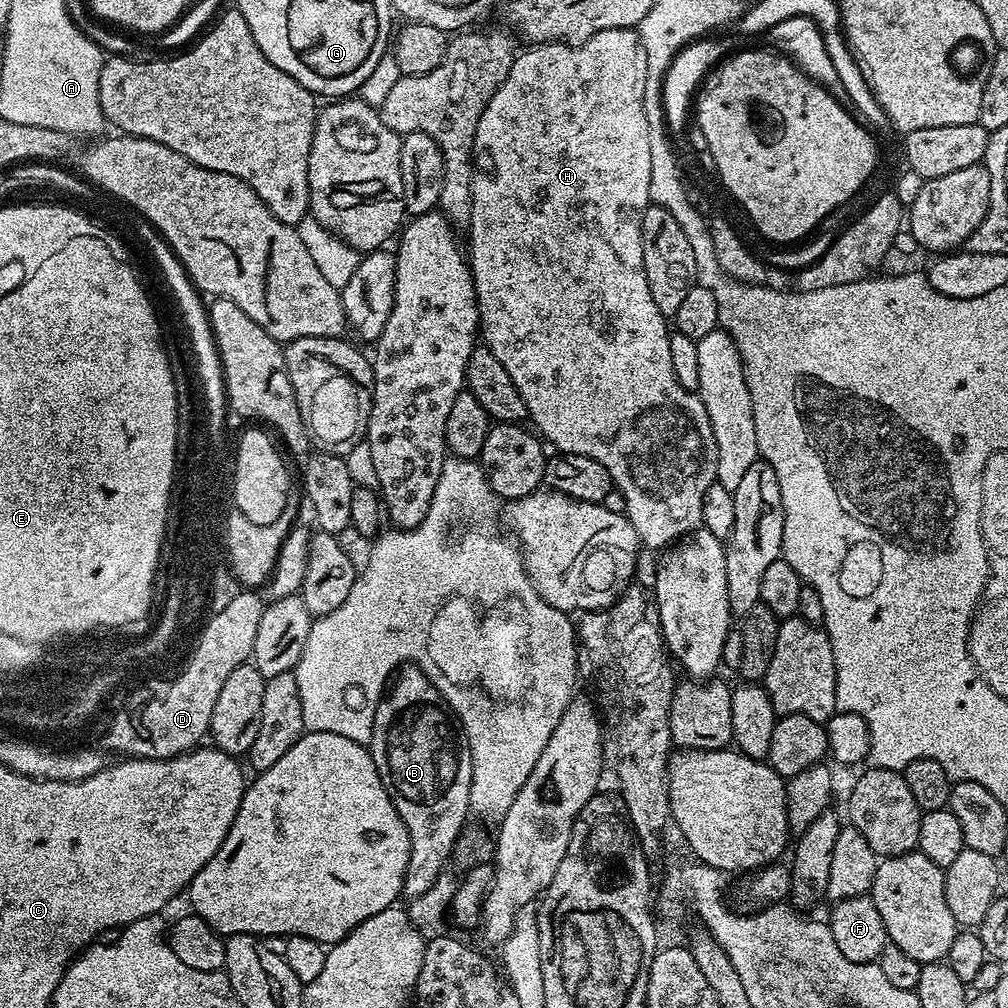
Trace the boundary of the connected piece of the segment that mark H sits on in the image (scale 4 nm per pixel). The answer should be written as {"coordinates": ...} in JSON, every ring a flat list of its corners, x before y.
{"coordinates":[[615,28,614,30,602,30,594,34,586,42,581,44,537,44,527,49,529,52,521,51,510,66,510,74,506,74,506,82,498,86,496,93,490,98,482,118,478,122,478,134,476,135,477,145,481,149,488,151,488,156,492,159,492,176,477,175,472,182,473,188,473,210,470,233,472,232,472,252,470,248,470,267,472,269,472,281,476,287,476,301,480,307,480,332,483,343,506,366,506,374,510,374,510,382,518,386,518,394,522,394,522,402,526,402,528,407,528,420,534,425,535,431,549,445,553,444,555,451,569,456,585,456,594,458,594,462,602,462,612,479,613,489,624,499,622,511,628,517,629,522,634,526,638,534,641,545,647,548,667,549,676,543,680,537,690,532,696,531,703,525,703,504,706,498,706,490,710,490,712,484,717,483,716,471,718,470,718,446,714,442,714,430,710,426,710,418,706,414,706,406,701,402,696,392,686,390,674,378,674,365,670,363,670,324,658,310,654,303,654,297,650,294,650,282,646,282,646,270,642,262,642,218,644,211,650,206,650,126,646,122,646,78,648,77,648,59,646,50,640,41,639,31,630,28]]}

